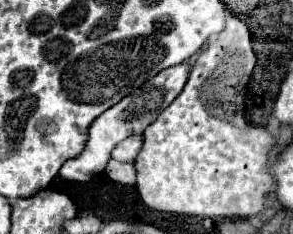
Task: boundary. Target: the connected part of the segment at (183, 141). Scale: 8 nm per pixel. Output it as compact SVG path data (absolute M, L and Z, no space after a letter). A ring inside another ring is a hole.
M229 17L225 29L213 37L207 49L197 57L183 91L143 133L143 149L135 159L135 169L137 191L147 207L165 213L203 217L249 217L263 209L263 203L273 191L273 179L267 175L267 159L275 137L267 131L255 131L245 119L247 81L255 61L249 27L241 19Z

